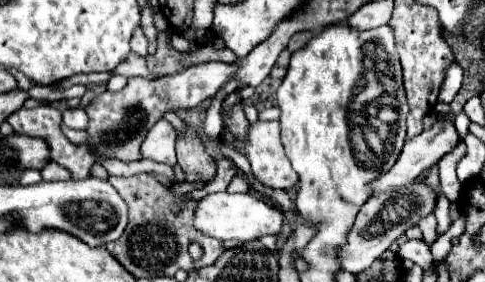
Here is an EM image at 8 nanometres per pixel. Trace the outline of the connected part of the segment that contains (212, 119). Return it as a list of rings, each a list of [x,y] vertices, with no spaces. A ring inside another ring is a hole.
[[[231,79],[212,98],[211,107],[209,107],[209,111],[205,115],[205,121],[203,121],[203,131],[205,131],[207,137],[219,137],[221,135],[223,121],[221,121],[219,109],[221,109],[224,98],[237,88],[237,82]]]

